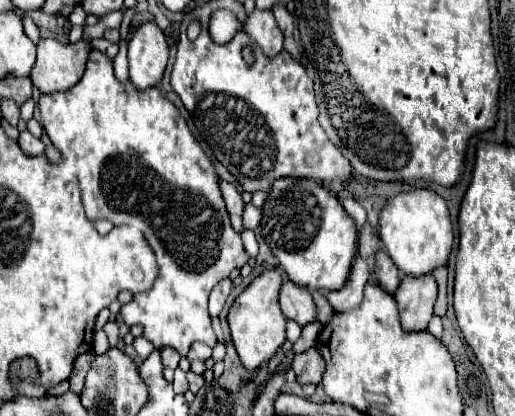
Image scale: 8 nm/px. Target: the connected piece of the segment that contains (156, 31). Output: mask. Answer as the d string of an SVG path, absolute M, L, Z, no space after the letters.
M155 22L135 28L129 40L129 80L137 90L153 88L161 82L169 60L169 46L163 30Z

